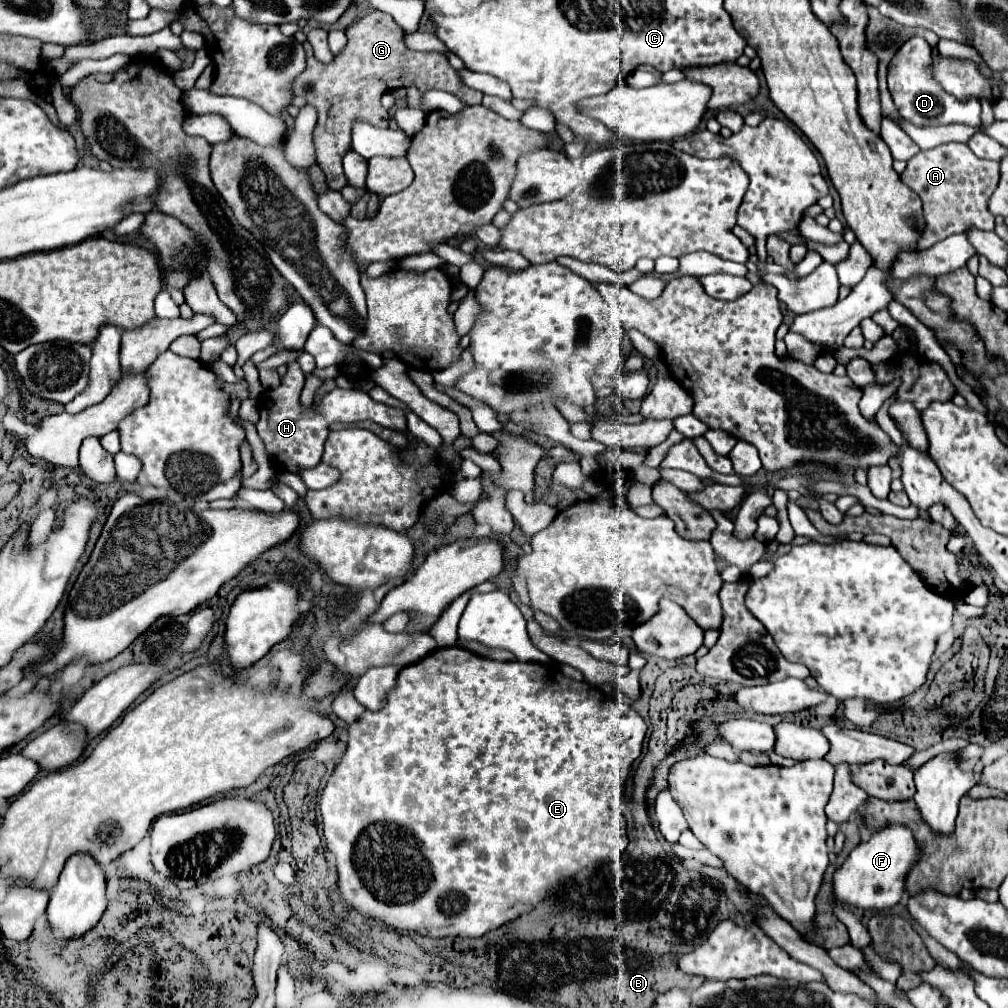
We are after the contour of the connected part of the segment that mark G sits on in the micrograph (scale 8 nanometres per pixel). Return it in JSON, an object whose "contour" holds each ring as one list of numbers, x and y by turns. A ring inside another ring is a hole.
{"contour":[[371,11,347,29,347,45,333,57,331,63,321,63,315,57,307,57,307,69,297,77,293,93,307,99,317,107,319,121,313,131,313,145,317,163,321,165,327,185,341,191,347,185,347,177,341,167,343,155,349,151,349,133,355,119,369,121,377,127,388,127,390,117,381,104,381,95,399,87,417,85,419,91,439,89,455,95,465,105,481,103,483,93,461,83,457,71,447,63,441,53,409,51,403,43,403,29,395,25,393,17,383,11]]}

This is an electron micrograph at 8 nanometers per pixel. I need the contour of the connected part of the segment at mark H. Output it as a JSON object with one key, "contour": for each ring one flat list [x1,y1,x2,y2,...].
{"contour":[[293,361,287,365,287,373,281,379,281,385,275,389,267,389,265,393,259,395,259,413,261,419,257,423,257,433,265,443,265,449,269,457,273,457,275,465,279,461,283,471,297,471,299,467,315,467,321,461,323,453,323,443,329,433,329,423,339,421,339,423,355,423,355,421,375,421,383,427,405,431,405,413,395,407,387,407,383,403,375,403,365,391,361,389,341,389,335,387,331,393,327,393,317,407,303,409,299,405,299,395,305,383,305,375,299,369,299,365]]}

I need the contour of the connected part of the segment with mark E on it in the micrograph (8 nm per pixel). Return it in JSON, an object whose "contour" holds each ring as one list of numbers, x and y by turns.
{"contour":[[461,647,435,649,419,663,401,669,397,685,389,691,387,703,381,711,365,711,361,719,349,727,347,749,321,793,319,809,323,817,323,833,327,849,335,859,341,901,345,901,355,913,367,919,377,919,385,927,425,937,481,937,487,931,517,919,527,913,527,909,543,901,545,893,557,881,573,877,591,863,623,855,627,845,623,821,625,807,619,805,627,799,625,781,629,777,631,763,641,755,645,731,645,721,627,703,585,681,565,677,557,665,519,661,501,663]]}

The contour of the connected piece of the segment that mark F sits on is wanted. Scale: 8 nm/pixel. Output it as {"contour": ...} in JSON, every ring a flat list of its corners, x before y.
{"contour":[[903,825,885,827,871,835,869,841,859,843,843,865,833,875,833,893,839,903,853,905,857,909,871,911,889,911,903,899,905,873,909,873,911,865,919,855,913,833]]}

